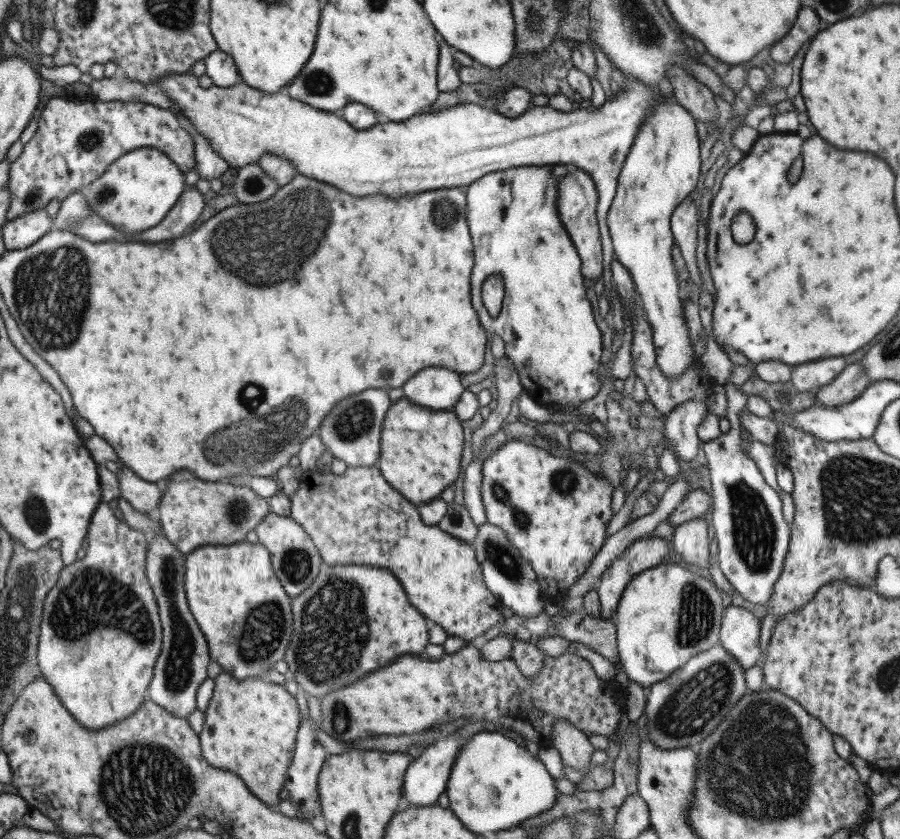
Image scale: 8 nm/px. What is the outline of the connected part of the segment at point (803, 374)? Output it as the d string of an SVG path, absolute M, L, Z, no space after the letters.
M831 357L797 364L790 370L790 382L798 392L815 391L831 382L845 368L841 357Z

